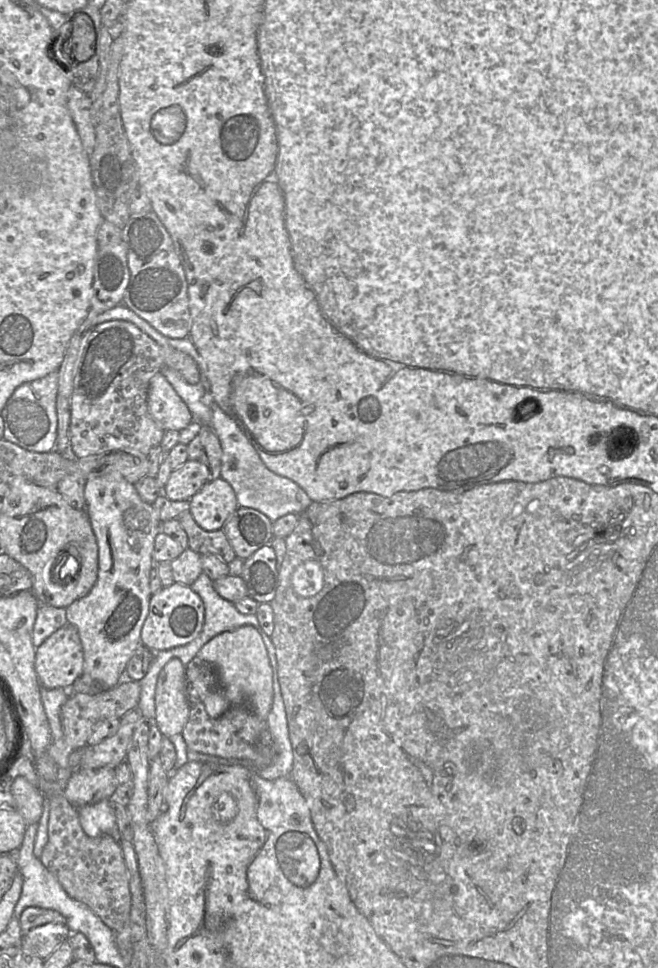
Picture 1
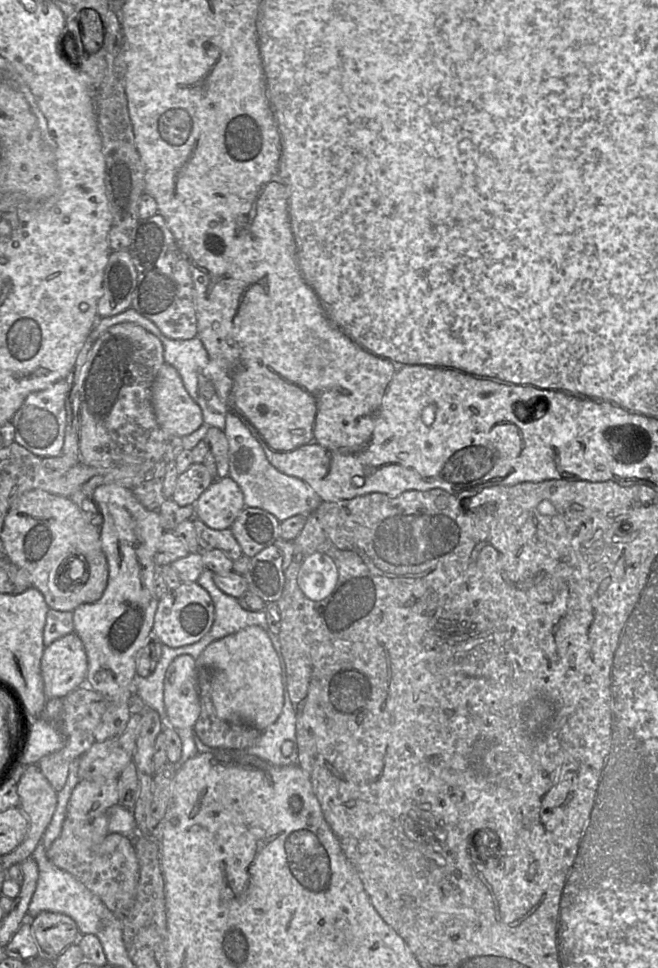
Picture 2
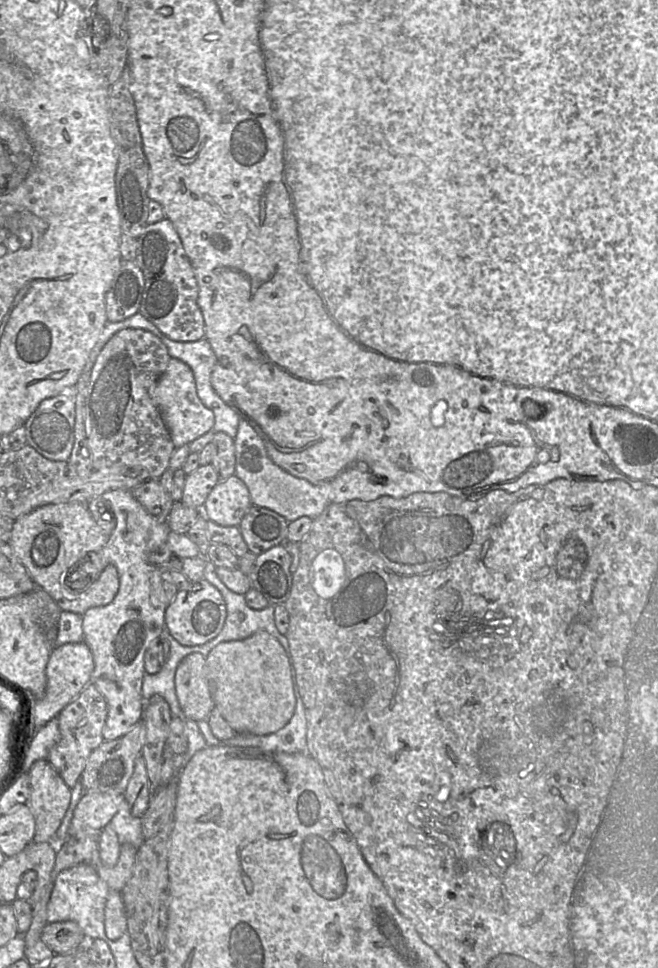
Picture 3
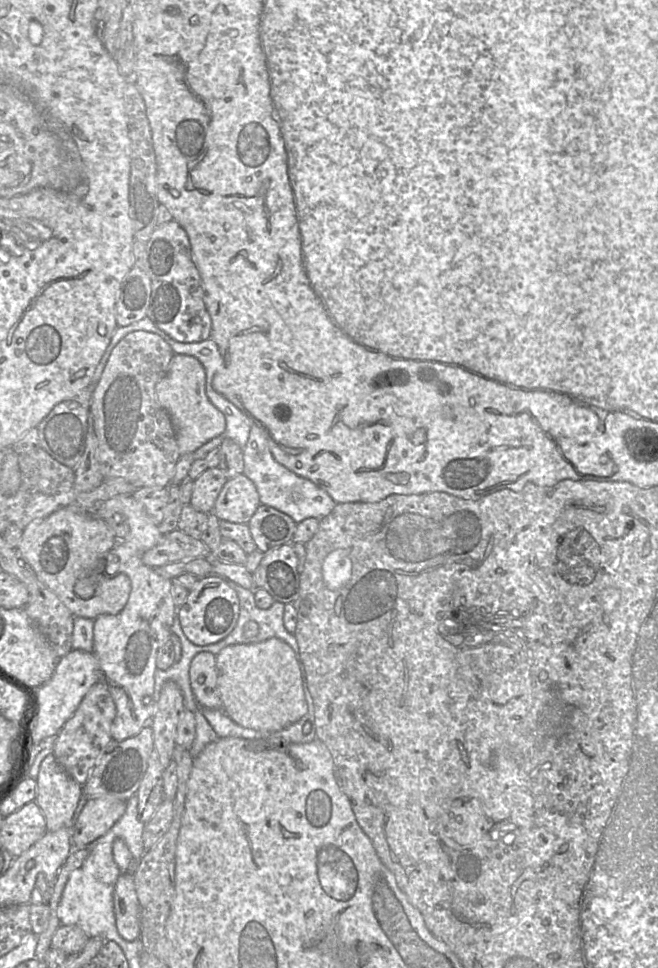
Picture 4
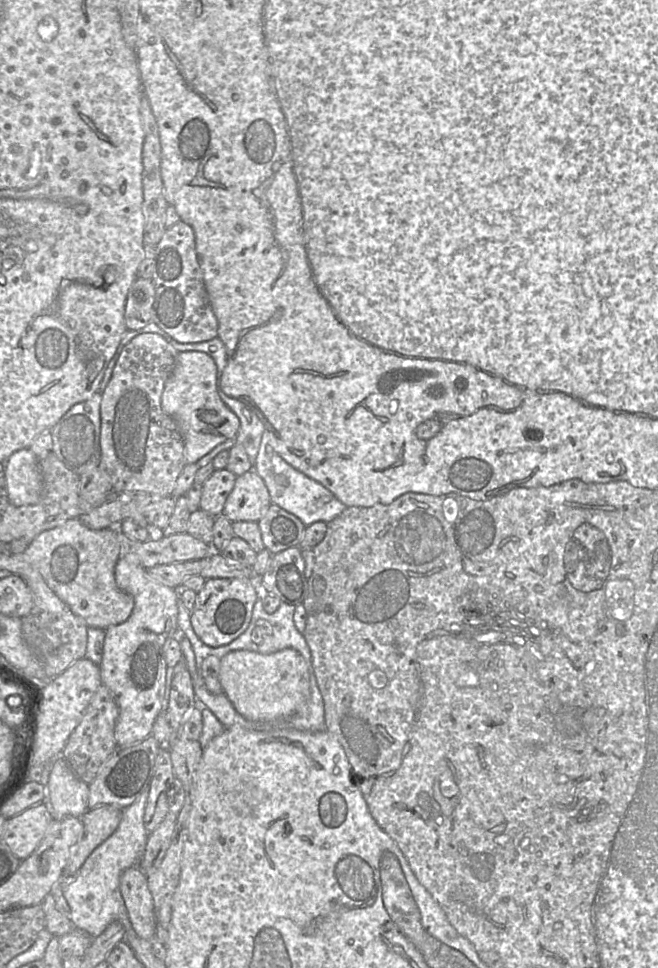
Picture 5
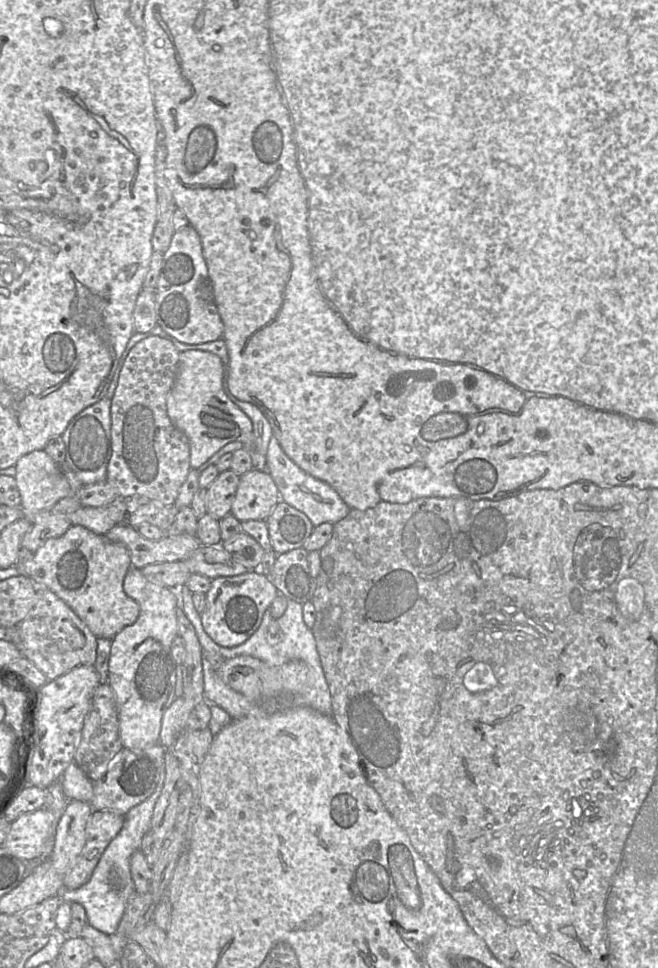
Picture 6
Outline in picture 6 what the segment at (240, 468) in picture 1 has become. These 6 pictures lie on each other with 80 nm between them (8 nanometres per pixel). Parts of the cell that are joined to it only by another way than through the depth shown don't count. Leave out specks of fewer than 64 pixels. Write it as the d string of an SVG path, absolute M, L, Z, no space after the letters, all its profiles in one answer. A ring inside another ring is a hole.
M274 436L270 440L266 452L265 470L274 480L281 501L304 513L315 527L322 523L335 524L349 514L350 508L339 494L327 483L313 477L297 466L286 455Z

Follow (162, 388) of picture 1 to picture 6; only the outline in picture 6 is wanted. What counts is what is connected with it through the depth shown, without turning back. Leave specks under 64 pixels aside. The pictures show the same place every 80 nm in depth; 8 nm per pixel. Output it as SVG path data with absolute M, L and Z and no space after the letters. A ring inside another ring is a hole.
M202 350L180 352L178 373L167 396L166 407L172 422L189 440L192 469L199 469L230 442L251 442L252 421L226 395L224 373L224 365L214 353Z

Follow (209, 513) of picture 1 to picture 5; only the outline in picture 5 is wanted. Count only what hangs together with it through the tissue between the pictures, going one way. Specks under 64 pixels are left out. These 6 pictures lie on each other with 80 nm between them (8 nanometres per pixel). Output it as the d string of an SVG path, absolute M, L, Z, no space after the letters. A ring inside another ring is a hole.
M251 469L236 478L222 514L232 523L258 522L270 505L270 495L264 480L254 469Z

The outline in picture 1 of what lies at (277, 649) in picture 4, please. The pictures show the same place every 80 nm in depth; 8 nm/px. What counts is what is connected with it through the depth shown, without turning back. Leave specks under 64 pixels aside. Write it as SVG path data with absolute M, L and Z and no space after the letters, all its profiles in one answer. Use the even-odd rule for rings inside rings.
M242 626L218 634L201 647L196 656L212 665L216 671L218 689L215 694L208 696L207 712L211 717L222 715L230 707L245 706L259 718L266 720L273 704L273 669L259 627Z

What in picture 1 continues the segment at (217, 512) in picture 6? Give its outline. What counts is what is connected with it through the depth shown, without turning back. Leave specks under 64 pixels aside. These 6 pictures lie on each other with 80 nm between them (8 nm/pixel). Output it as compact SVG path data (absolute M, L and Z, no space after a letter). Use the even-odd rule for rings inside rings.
M187 460L171 472L162 494L172 501L189 501L206 482L205 466L198 460Z

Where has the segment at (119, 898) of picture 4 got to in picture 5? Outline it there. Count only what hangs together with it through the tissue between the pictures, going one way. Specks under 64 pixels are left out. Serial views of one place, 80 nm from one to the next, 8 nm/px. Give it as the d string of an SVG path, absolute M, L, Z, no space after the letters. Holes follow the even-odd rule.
M139 866L129 867L122 873L120 891L132 930L141 938L155 937L153 899L147 876Z

